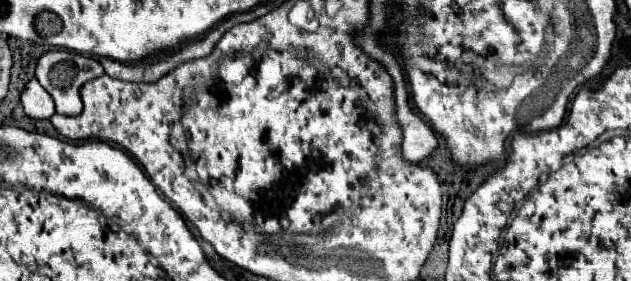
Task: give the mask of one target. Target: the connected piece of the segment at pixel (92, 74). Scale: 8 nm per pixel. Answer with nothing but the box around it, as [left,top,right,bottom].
[36,50,104,116]

